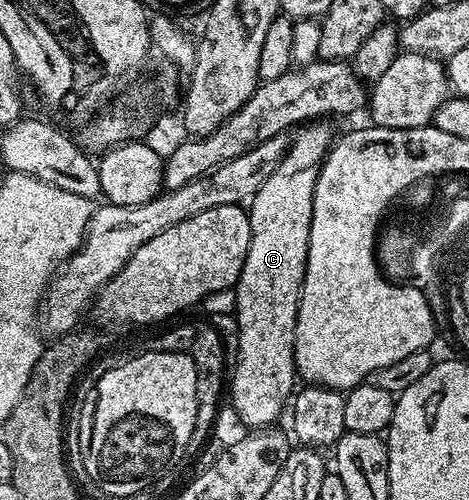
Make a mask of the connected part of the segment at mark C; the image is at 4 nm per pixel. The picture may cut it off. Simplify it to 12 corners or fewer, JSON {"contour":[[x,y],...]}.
{"contour":[[308,121],[250,200],[232,407],[285,414],[316,178]]}

